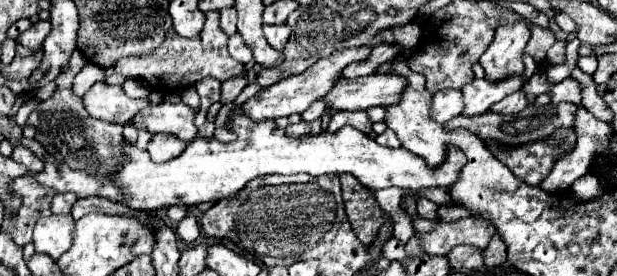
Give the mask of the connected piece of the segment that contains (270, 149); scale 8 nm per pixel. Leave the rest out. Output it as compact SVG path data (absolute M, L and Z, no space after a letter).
M237 112L225 124L229 132L237 138L233 142L219 142L215 136L211 138L197 138L197 142L187 144L183 154L167 162L153 162L147 150L141 150L133 142L123 142L123 162L119 170L101 178L99 174L89 174L87 170L73 170L65 162L45 162L45 170L41 172L27 172L25 176L35 178L39 184L49 186L57 192L73 192L79 198L87 196L101 196L111 202L125 204L133 210L159 210L169 208L173 204L195 206L209 200L221 200L237 194L247 182L257 176L267 174L353 174L363 186L371 190L399 186L407 190L421 190L431 186L451 186L457 180L459 168L465 164L465 154L459 150L449 150L441 168L429 168L423 158L407 152L405 148L385 148L379 146L373 138L357 132L353 126L343 126L335 134L321 132L321 134L307 134L291 138L283 130L275 126L273 120L255 122L247 114Z

